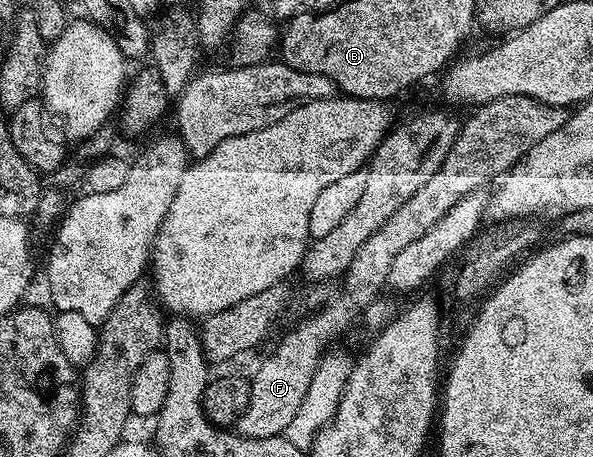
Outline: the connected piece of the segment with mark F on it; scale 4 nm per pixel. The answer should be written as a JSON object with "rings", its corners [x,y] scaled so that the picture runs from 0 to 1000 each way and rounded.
{"rings":[[[850,208],[826,225],[813,225],[791,263],[776,271],[767,309],[734,387],[707,414],[646,488],[637,505],[599,554],[599,567],[575,606],[575,637],[541,676],[484,726],[467,764],[447,783],[430,821],[422,827],[423,875],[411,908],[396,930],[411,956],[457,956],[479,950],[497,917],[531,807],[546,783],[550,751],[575,731],[602,694],[637,661],[642,626],[656,617],[659,571],[683,538],[693,536],[727,501],[781,431],[823,411],[823,400],[860,374],[916,300],[936,291],[960,260],[961,245],[949,234],[931,234],[906,217],[880,208]]]}

